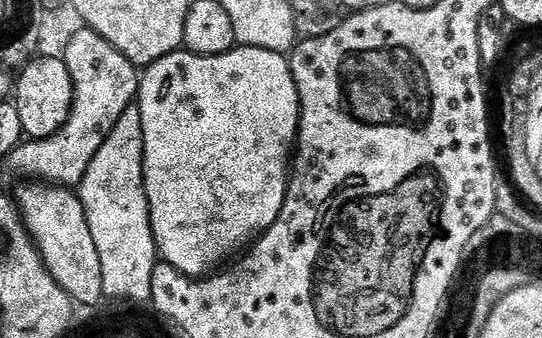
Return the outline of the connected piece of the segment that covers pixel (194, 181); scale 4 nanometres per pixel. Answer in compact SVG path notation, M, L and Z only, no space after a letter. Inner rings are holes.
M250 45L234 47L229 53L210 57L188 51L178 51L144 66L139 77L135 106L139 109L143 119L145 194L149 200L149 218L160 260L166 261L171 267L175 267L188 277L203 277L212 274L214 271L220 270L234 255L240 254L246 247L252 246L257 238L262 237L269 230L271 223L275 223L275 219L279 219L279 211L283 211L283 199L287 195L291 176L291 154L295 149L297 128L301 122L299 91L295 87L295 79L289 66L289 57L284 53L267 51Z

